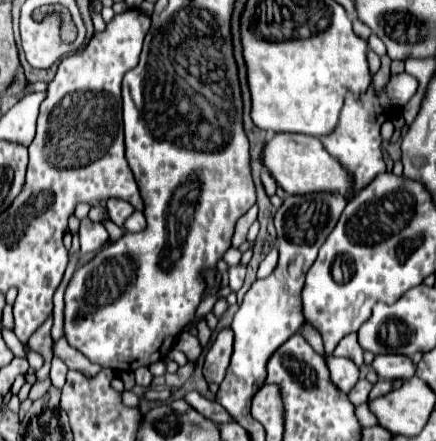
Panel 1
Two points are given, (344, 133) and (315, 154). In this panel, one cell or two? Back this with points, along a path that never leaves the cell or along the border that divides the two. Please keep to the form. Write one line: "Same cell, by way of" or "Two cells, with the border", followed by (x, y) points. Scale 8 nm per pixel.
Two cells, with the border (319, 138), (325, 151), (328, 151), (329, 155), (337, 158), (340, 166), (344, 167), (349, 175), (352, 175), (351, 193)

